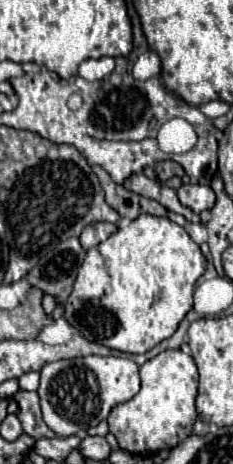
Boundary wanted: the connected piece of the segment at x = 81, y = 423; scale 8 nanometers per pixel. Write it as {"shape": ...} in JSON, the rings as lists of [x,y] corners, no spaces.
{"shape":[[[78,357],[78,359],[60,359],[46,363],[40,369],[40,407],[44,423],[58,435],[78,435],[84,437],[88,427],[98,425],[108,417],[114,405],[132,399],[140,389],[138,365],[124,357]]]}

